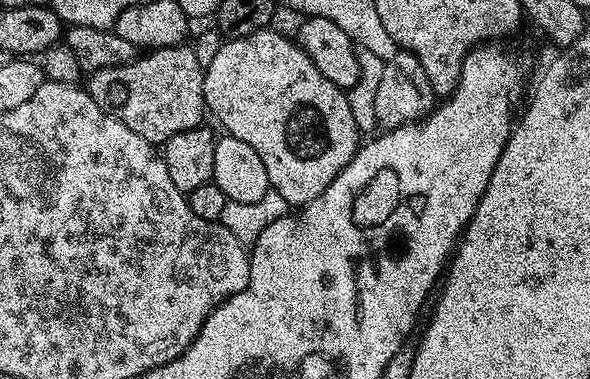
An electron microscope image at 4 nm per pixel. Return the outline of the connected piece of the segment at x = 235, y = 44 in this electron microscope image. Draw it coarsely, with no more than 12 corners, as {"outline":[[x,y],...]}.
{"outline":[[273,28],[204,66],[207,111],[272,189],[316,200],[358,151],[347,91]]}

